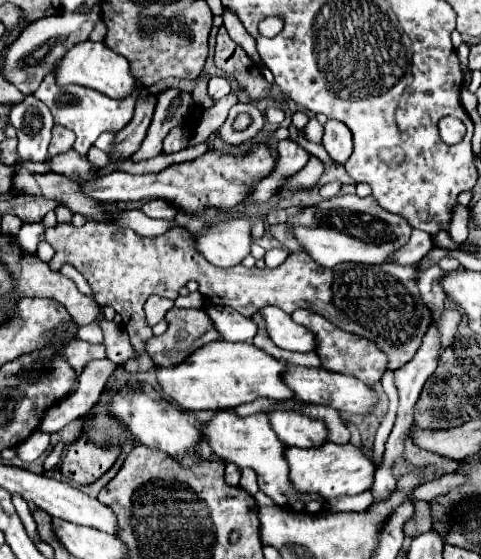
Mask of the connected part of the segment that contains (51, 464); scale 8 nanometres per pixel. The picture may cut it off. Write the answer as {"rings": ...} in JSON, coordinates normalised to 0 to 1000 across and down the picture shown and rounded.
{"rings":[[[125,791],[110,801],[108,809],[102,812],[91,826],[91,843],[104,841],[121,832],[125,821],[129,821],[135,796],[135,792]]]}

